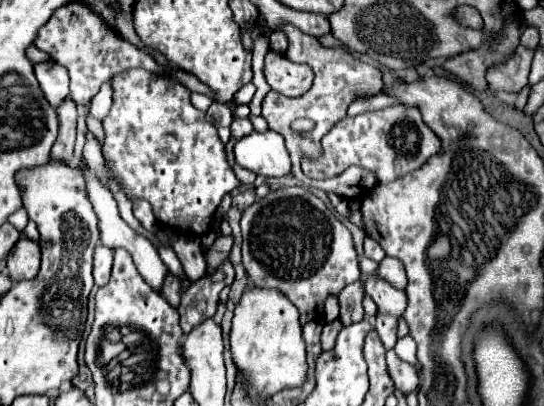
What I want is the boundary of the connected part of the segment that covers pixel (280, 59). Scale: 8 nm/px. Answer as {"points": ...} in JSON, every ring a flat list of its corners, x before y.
{"points":[[270,51,264,59,264,77,274,91,288,97,298,97,310,89,314,73,310,67,290,63,284,59,284,55]]}

